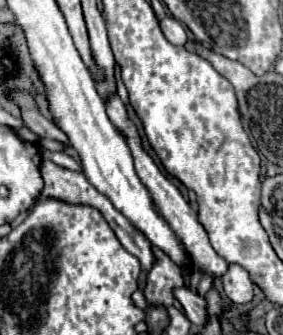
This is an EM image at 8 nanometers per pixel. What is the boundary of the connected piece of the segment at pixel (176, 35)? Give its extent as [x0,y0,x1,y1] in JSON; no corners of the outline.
[160,18,186,46]

